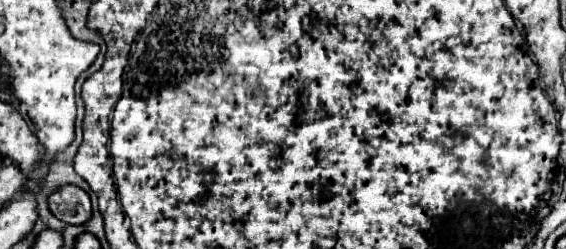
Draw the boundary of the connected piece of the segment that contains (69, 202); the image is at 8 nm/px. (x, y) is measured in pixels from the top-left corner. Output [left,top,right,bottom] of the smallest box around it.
[49,186,91,226]

